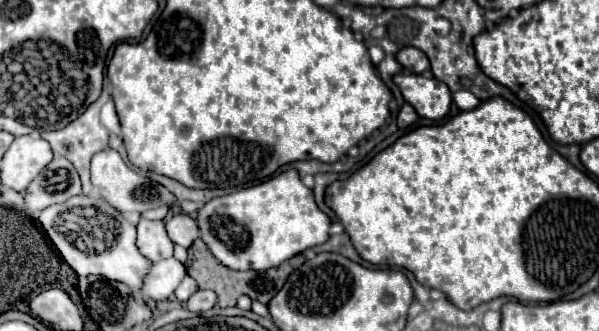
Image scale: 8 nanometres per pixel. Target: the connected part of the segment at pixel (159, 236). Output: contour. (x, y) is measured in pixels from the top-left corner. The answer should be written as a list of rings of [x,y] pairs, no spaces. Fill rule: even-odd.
[[[142,218],[138,222],[136,230],[138,230],[136,246],[140,248],[140,254],[144,258],[156,262],[156,260],[172,256],[174,242],[168,238],[162,220],[146,220],[146,218]]]

